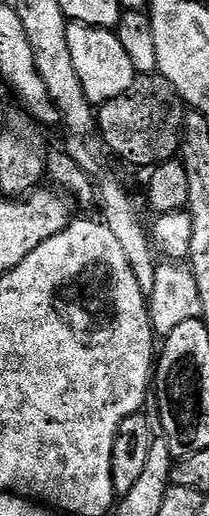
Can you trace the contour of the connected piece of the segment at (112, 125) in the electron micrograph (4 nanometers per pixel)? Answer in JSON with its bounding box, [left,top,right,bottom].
[98,72,186,167]

